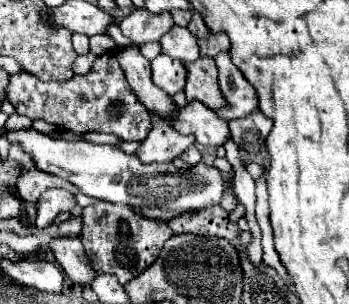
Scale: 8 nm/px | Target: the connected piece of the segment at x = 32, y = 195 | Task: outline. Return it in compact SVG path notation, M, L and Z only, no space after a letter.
M22 170L20 178L18 178L18 192L20 192L22 200L38 202L40 194L46 192L48 188L64 188L70 194L80 192L74 184L68 184L66 180L62 180L58 176L50 176L50 174L40 172L40 170Z

